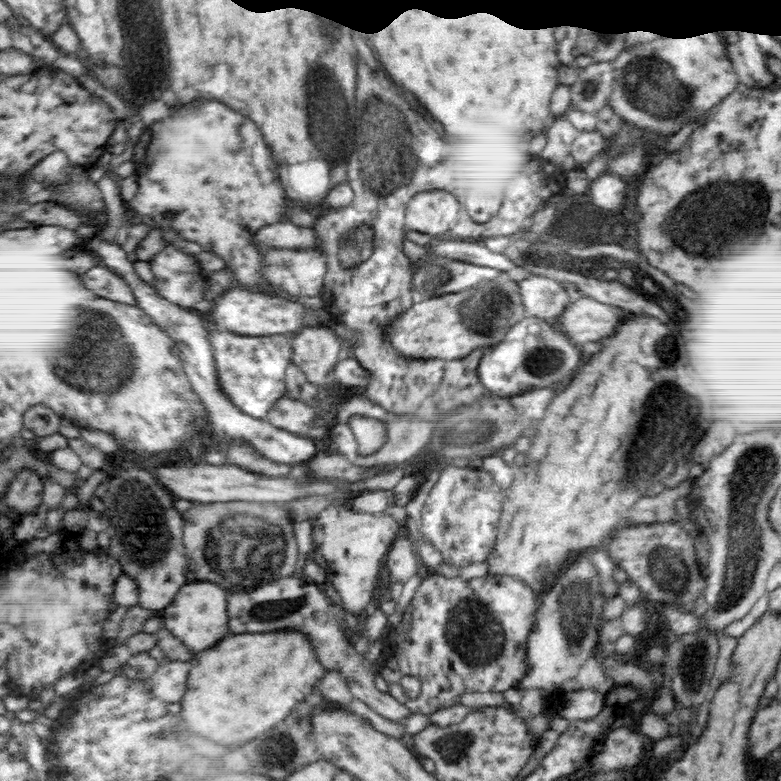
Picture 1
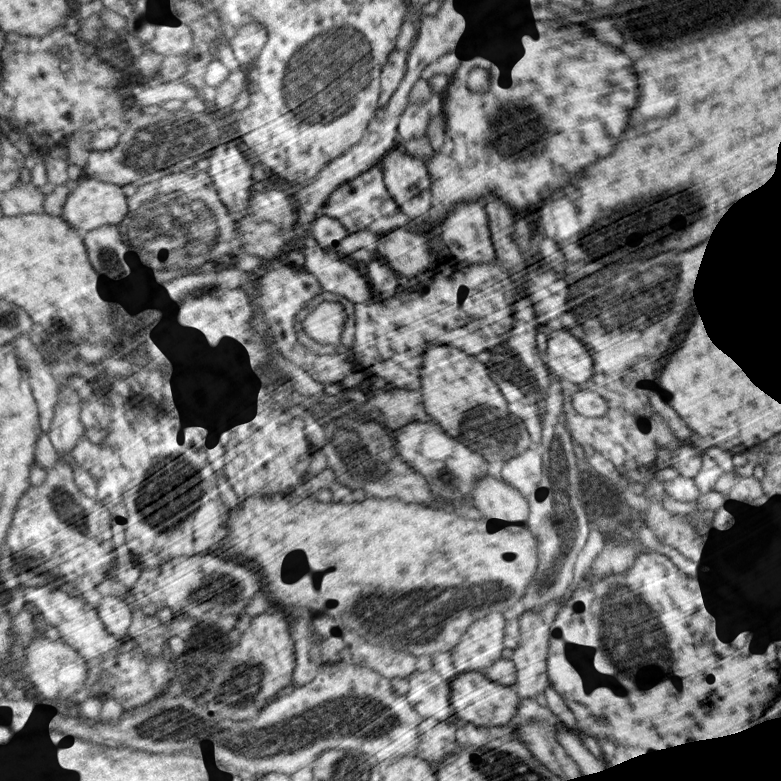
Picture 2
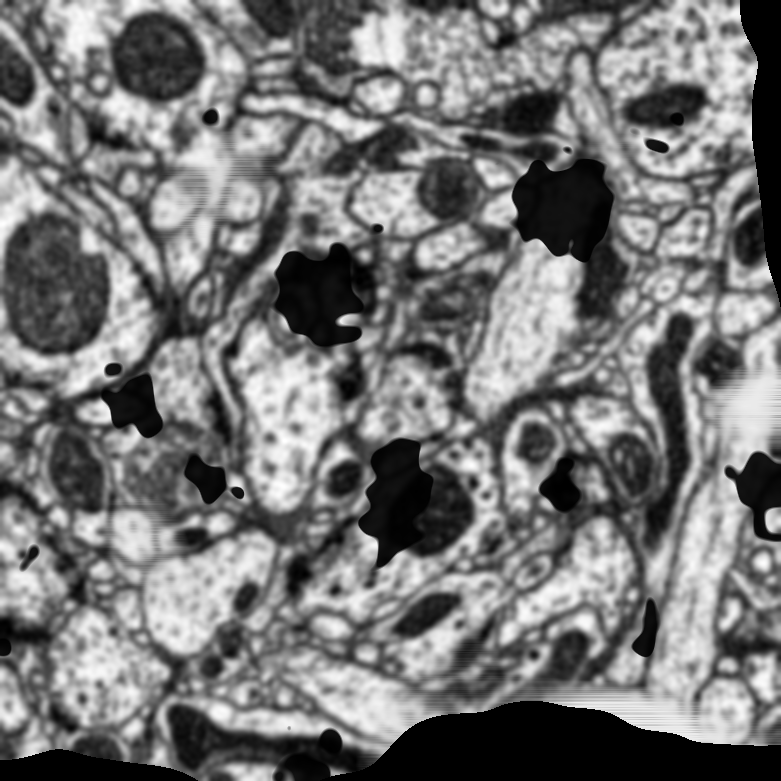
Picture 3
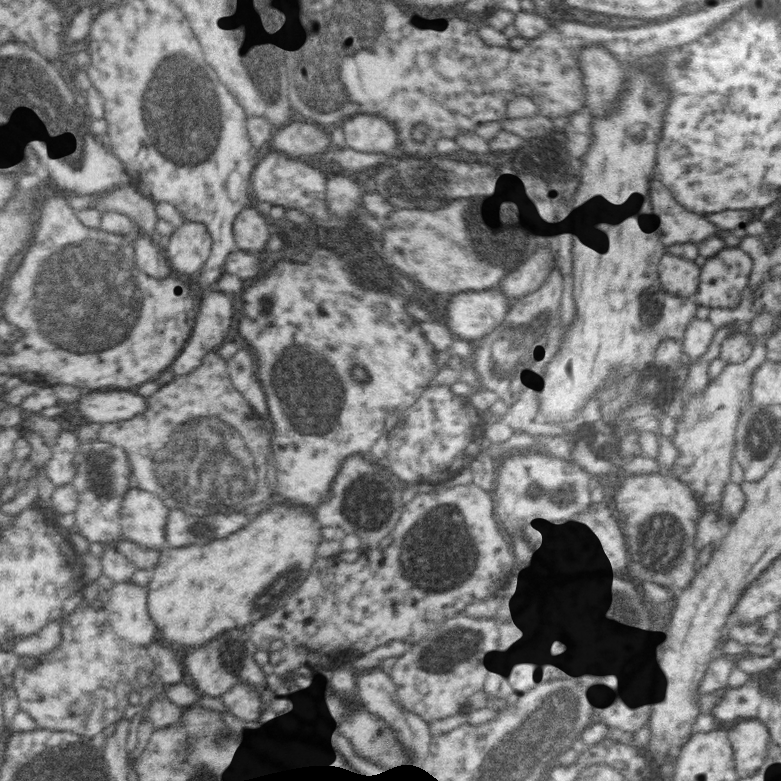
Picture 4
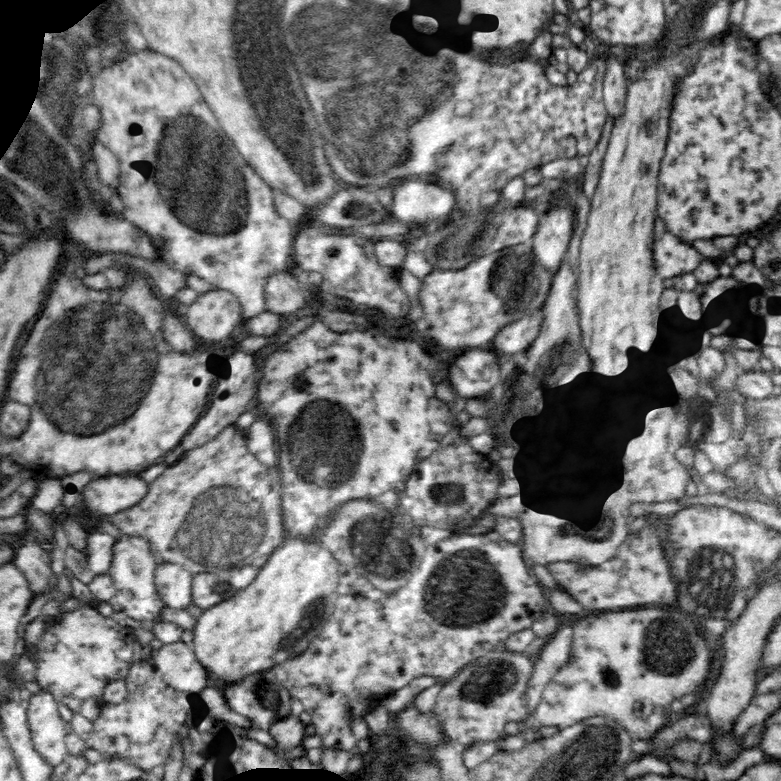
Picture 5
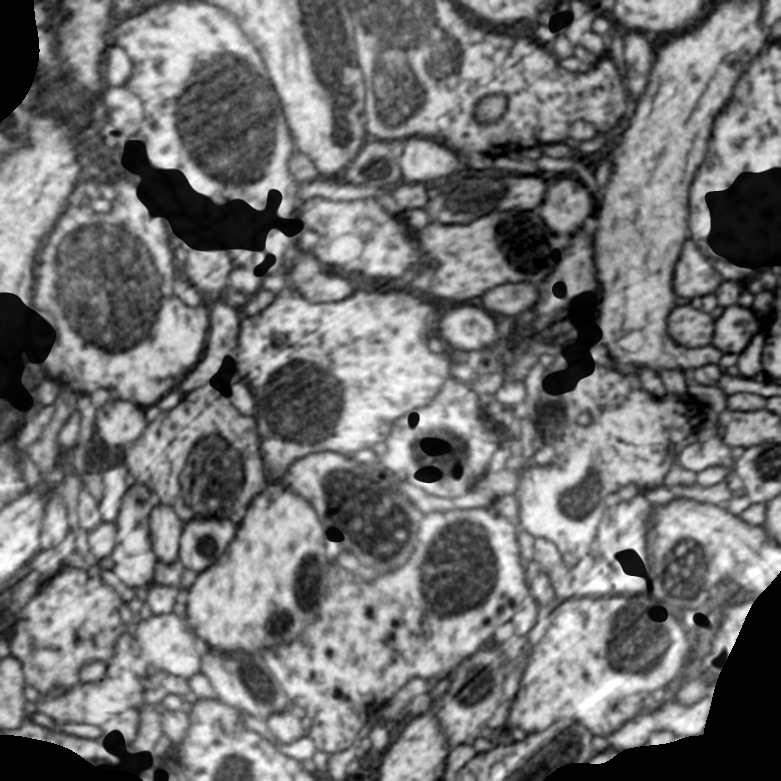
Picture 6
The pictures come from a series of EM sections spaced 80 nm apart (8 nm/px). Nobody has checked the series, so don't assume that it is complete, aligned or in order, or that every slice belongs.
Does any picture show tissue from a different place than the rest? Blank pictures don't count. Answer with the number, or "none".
none

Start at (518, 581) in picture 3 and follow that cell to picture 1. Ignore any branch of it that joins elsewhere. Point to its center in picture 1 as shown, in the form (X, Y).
(578, 705)

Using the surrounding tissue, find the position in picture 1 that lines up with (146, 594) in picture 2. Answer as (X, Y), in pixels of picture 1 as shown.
(561, 672)

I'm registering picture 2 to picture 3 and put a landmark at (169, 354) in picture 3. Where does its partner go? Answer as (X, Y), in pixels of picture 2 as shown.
(286, 205)

